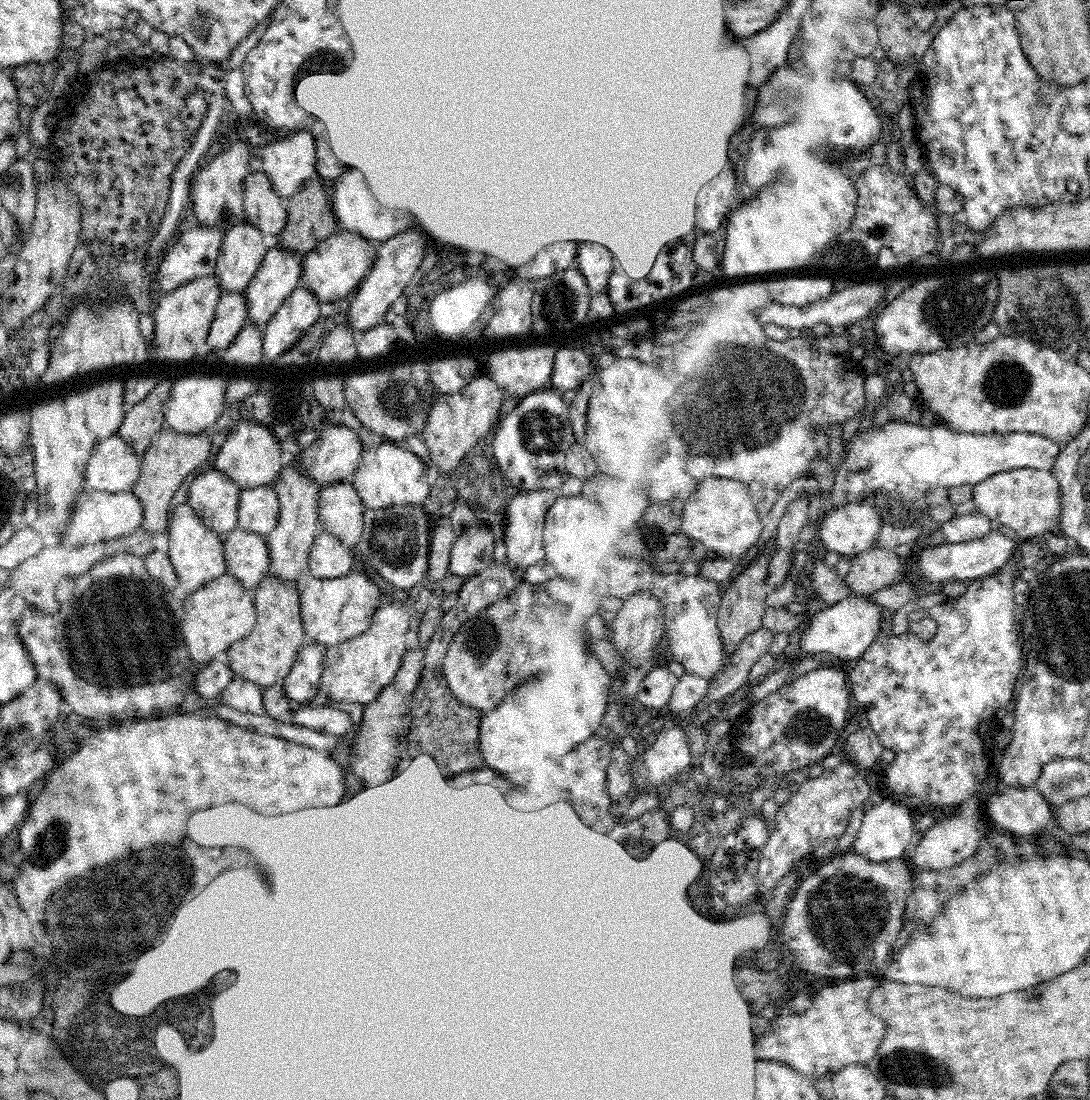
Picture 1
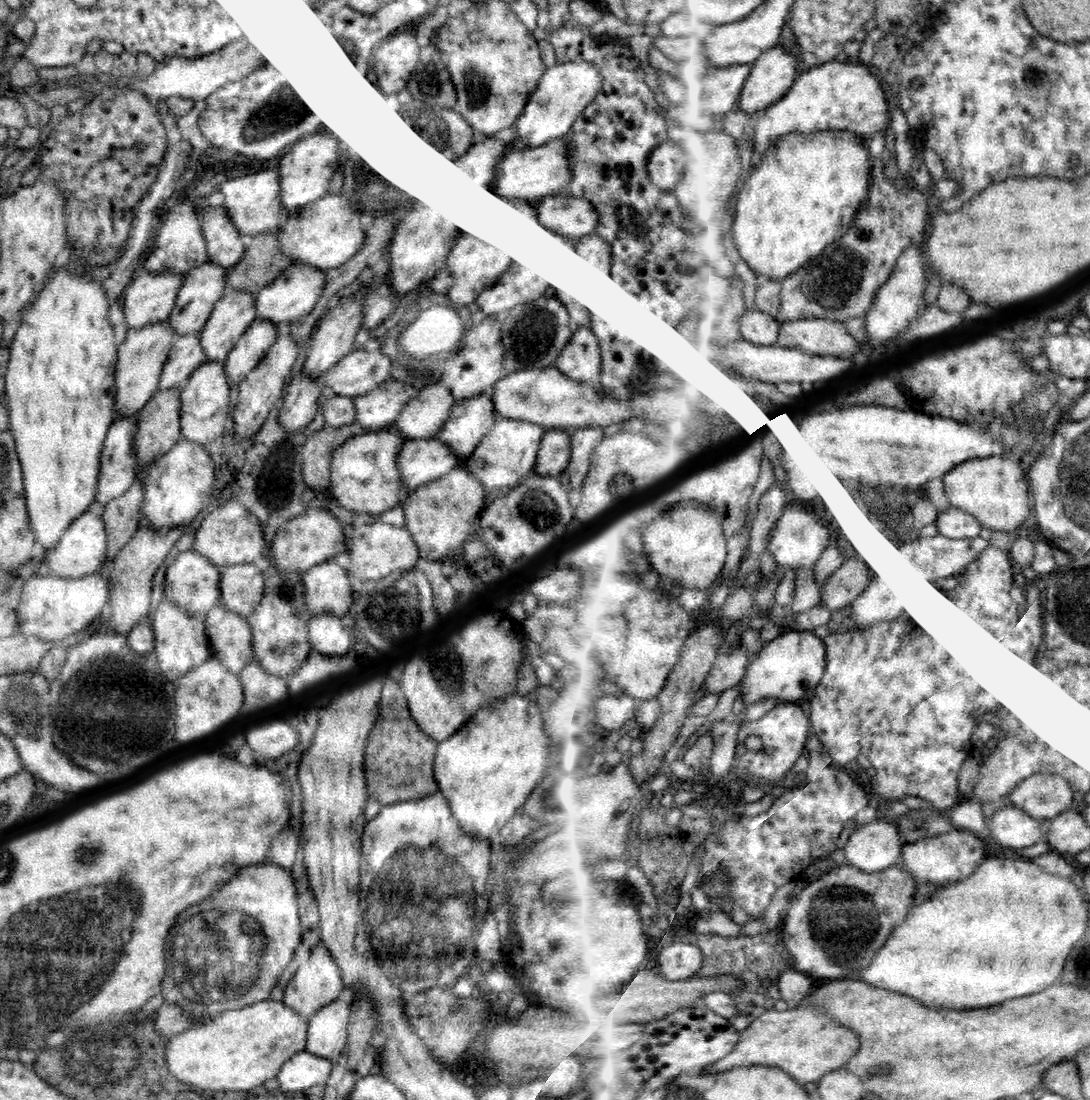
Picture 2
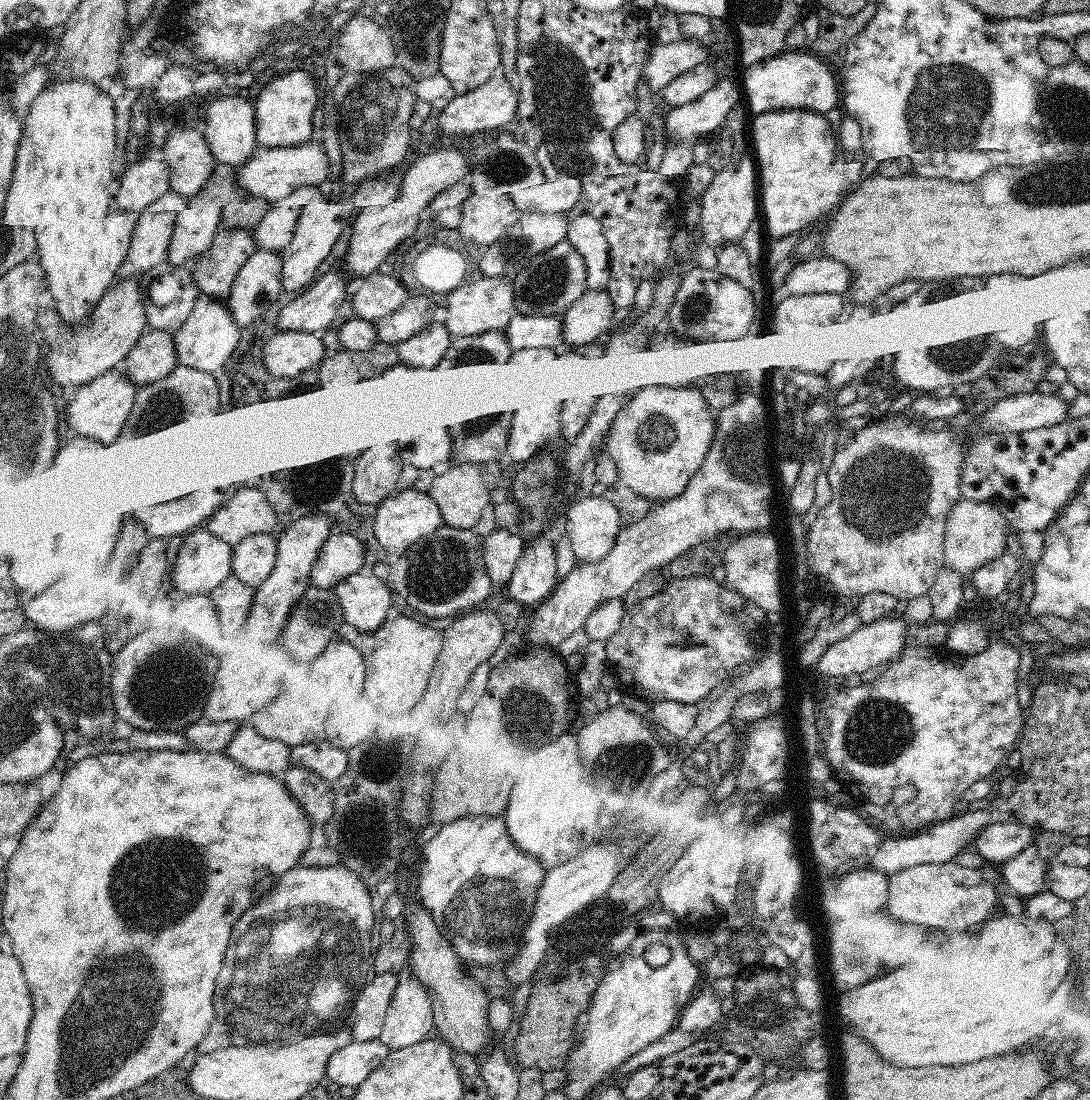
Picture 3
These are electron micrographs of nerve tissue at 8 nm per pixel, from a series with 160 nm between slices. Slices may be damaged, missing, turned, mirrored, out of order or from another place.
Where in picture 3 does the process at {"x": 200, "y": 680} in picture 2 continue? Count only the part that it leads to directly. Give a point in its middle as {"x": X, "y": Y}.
{"x": 248, "y": 679}

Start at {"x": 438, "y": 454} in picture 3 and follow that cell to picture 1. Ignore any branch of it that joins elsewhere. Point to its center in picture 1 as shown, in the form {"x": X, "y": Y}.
{"x": 449, "y": 369}

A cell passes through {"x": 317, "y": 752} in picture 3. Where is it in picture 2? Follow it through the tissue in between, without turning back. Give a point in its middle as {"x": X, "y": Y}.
{"x": 266, "y": 738}

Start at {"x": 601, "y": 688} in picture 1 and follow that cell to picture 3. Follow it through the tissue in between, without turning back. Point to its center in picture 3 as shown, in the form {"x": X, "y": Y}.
{"x": 554, "y": 807}

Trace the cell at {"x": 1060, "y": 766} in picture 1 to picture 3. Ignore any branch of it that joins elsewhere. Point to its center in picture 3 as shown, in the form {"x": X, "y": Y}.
{"x": 1000, "y": 842}

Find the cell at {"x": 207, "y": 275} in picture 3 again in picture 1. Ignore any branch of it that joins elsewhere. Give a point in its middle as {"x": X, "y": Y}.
{"x": 281, "y": 274}

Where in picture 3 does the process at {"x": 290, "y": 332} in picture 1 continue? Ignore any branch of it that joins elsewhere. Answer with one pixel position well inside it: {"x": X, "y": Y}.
{"x": 254, "y": 292}

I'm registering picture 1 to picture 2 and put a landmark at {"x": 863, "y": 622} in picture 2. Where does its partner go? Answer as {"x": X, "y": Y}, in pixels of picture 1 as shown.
{"x": 898, "y": 599}

